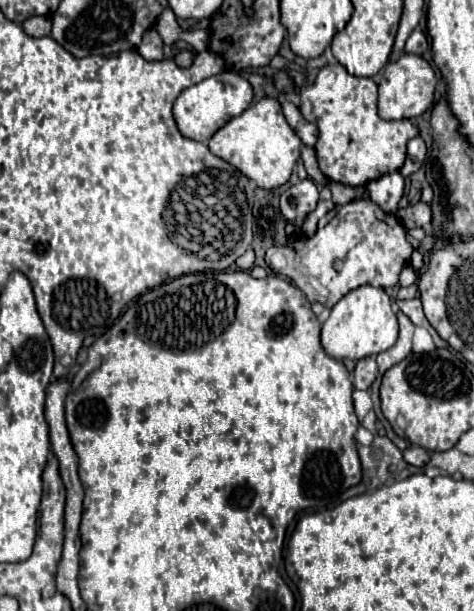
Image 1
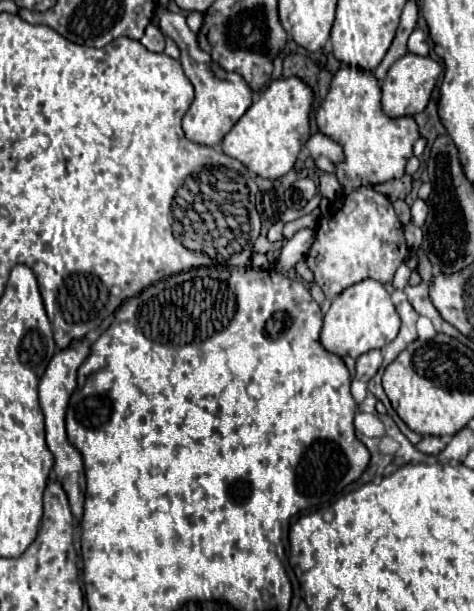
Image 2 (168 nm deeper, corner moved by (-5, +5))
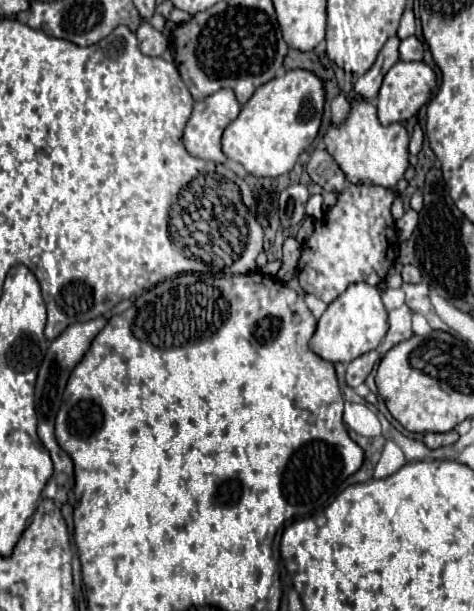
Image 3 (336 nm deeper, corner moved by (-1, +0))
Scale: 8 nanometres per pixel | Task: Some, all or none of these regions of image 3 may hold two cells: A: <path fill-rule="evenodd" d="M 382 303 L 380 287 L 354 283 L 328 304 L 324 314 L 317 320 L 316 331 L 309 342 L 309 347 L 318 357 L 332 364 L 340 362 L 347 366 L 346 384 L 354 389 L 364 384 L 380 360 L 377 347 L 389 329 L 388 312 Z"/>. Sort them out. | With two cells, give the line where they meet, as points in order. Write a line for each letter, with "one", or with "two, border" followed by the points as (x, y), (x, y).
A: two, border (376, 350), (364, 352), (345, 364)

